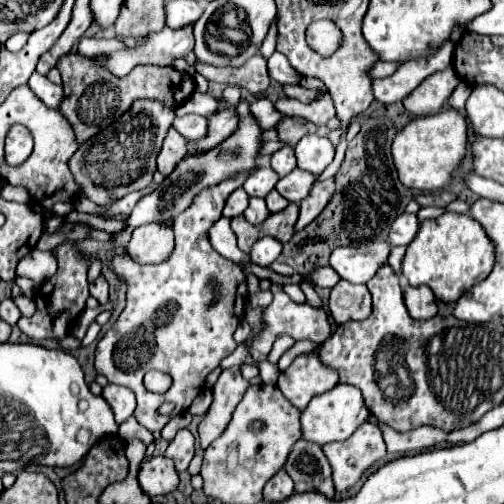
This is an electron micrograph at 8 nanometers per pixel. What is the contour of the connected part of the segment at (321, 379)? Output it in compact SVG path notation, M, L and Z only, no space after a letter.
M316 352L298 356L278 378L282 394L300 410L304 410L314 396L332 390L336 384L338 374L332 368L326 368Z

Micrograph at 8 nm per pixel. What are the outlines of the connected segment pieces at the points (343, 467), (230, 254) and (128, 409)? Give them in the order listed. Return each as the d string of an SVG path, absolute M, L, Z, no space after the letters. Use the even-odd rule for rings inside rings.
M364 422L344 442L326 444L322 450L332 466L334 488L340 494L352 488L372 464L386 456L382 432L368 422Z
M220 218L218 222L214 222L214 226L210 228L210 244L212 248L222 254L224 258L232 260L234 264L240 264L240 262L248 262L250 256L240 252L238 246L236 246L236 236L232 234L232 228L230 228L230 220L228 218Z
M106 384L102 388L102 396L110 404L110 408L112 408L118 424L122 424L126 418L130 418L134 414L136 398L134 398L134 392L130 388L118 386L118 384Z

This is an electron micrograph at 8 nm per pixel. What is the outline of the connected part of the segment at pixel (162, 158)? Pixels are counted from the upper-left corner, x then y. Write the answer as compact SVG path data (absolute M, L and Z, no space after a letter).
M170 128L164 146L158 154L158 172L162 176L168 176L172 168L176 168L176 164L184 158L184 154L186 154L186 140L174 128Z

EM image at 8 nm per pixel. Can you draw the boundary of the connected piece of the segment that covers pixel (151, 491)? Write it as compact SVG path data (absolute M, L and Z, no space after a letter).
M152 458L146 460L140 466L138 472L138 482L144 494L152 496L162 496L162 494L170 494L178 488L178 472L172 464L172 460L166 458Z

